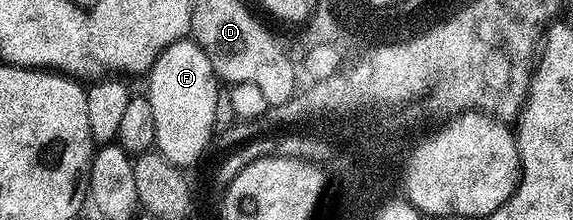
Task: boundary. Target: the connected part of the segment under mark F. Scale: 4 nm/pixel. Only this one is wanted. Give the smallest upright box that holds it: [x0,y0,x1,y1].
[145,40,221,168]

